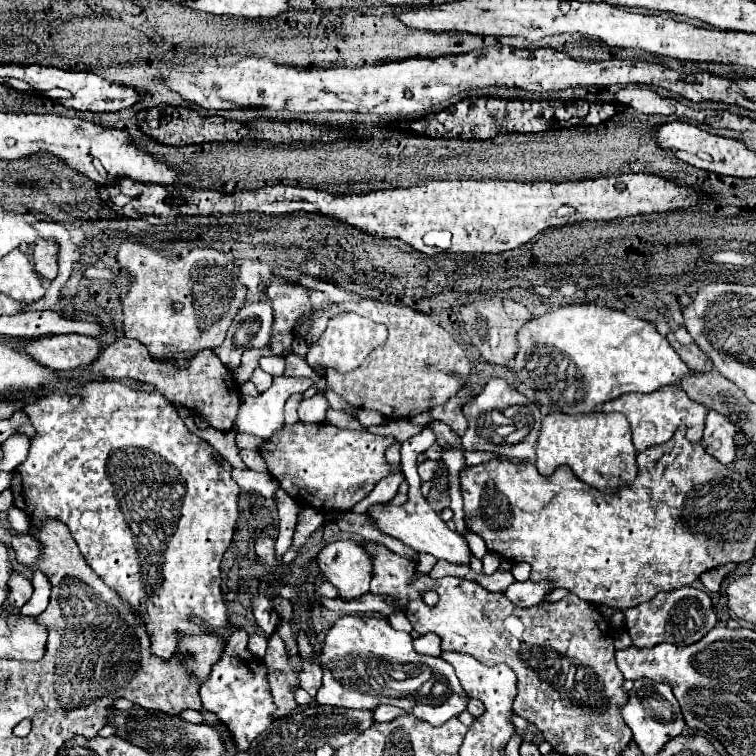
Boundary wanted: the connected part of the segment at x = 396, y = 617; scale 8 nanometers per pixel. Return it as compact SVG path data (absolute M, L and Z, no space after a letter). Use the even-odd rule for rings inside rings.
M403 612L391 614L391 616L389 616L389 622L391 622L391 626L393 626L395 630L403 630L403 632L407 632L407 634L413 632L413 626L411 626L411 622L407 620L407 616L405 616Z

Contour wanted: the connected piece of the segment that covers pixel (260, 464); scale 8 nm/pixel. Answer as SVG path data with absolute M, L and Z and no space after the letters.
M239 450L239 455L245 465L256 472L267 472L266 464L259 454L259 450Z

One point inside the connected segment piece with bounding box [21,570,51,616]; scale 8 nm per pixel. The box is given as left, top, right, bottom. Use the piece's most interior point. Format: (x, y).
(37, 603)

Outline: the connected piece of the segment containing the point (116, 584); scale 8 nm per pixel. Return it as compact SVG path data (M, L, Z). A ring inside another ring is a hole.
M103 380L103 382L91 382L85 386L79 384L71 384L69 394L67 392L53 392L49 396L43 396L31 404L27 404L23 408L29 418L33 420L33 428L37 430L37 436L31 438L31 448L29 448L29 456L27 460L13 472L13 480L11 480L11 492L15 498L15 506L21 508L27 516L31 516L35 522L41 522L45 518L59 518L61 522L67 524L67 528L71 530L73 540L77 542L85 562L97 572L97 576L109 586L113 588L125 602L131 604L131 608L135 610L137 616L141 616L141 620L145 622L147 634L151 638L151 650L153 654L157 654L161 660L169 658L181 658L181 662L185 662L185 656L179 652L179 640L181 638L189 638L189 636L207 636L207 634L217 634L215 630L219 626L229 628L231 620L227 616L227 606L223 602L221 596L221 558L225 554L225 550L231 544L233 532L235 532L235 520L237 520L237 500L239 500L239 486L237 482L231 478L231 466L227 462L217 464L213 460L213 448L201 440L199 436L191 434L185 426L185 422L179 418L177 410L173 408L173 404L169 404L159 392L139 392L133 390L129 386L125 386L123 382L117 380ZM73 394L81 394L85 398L85 404L77 410L73 410L69 406L69 398ZM197 616L203 620L203 624L195 624L191 618Z

